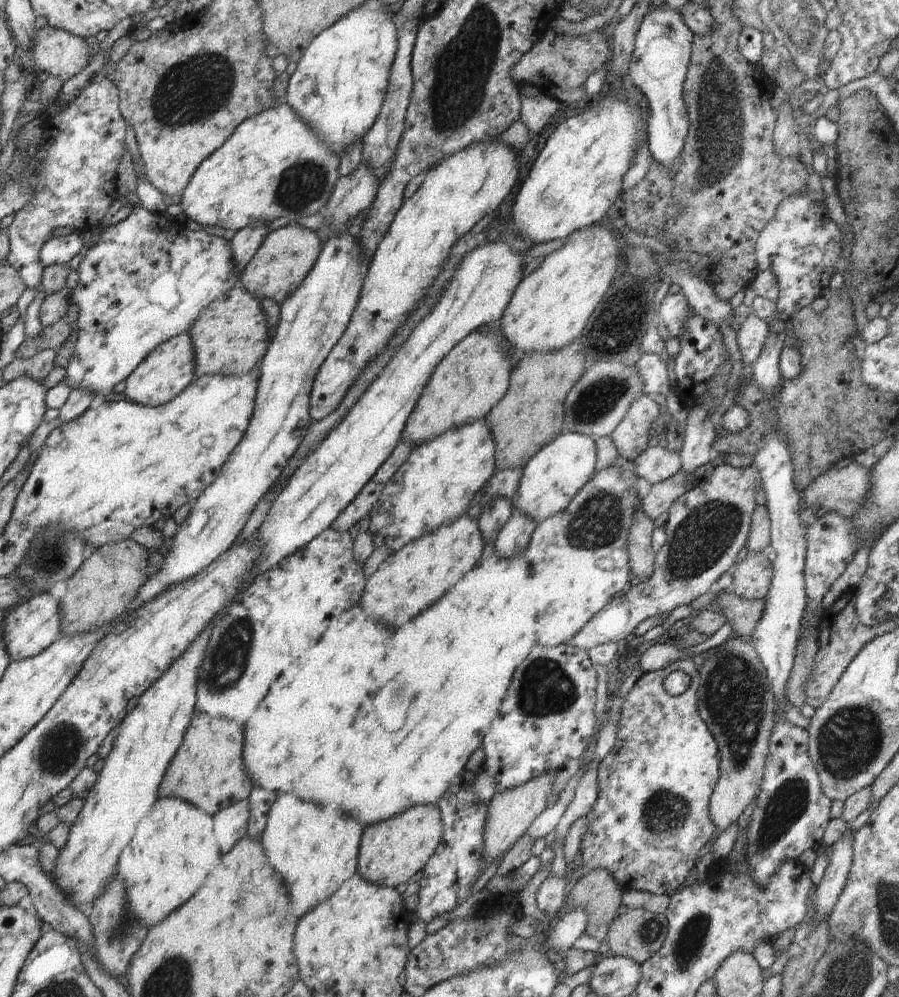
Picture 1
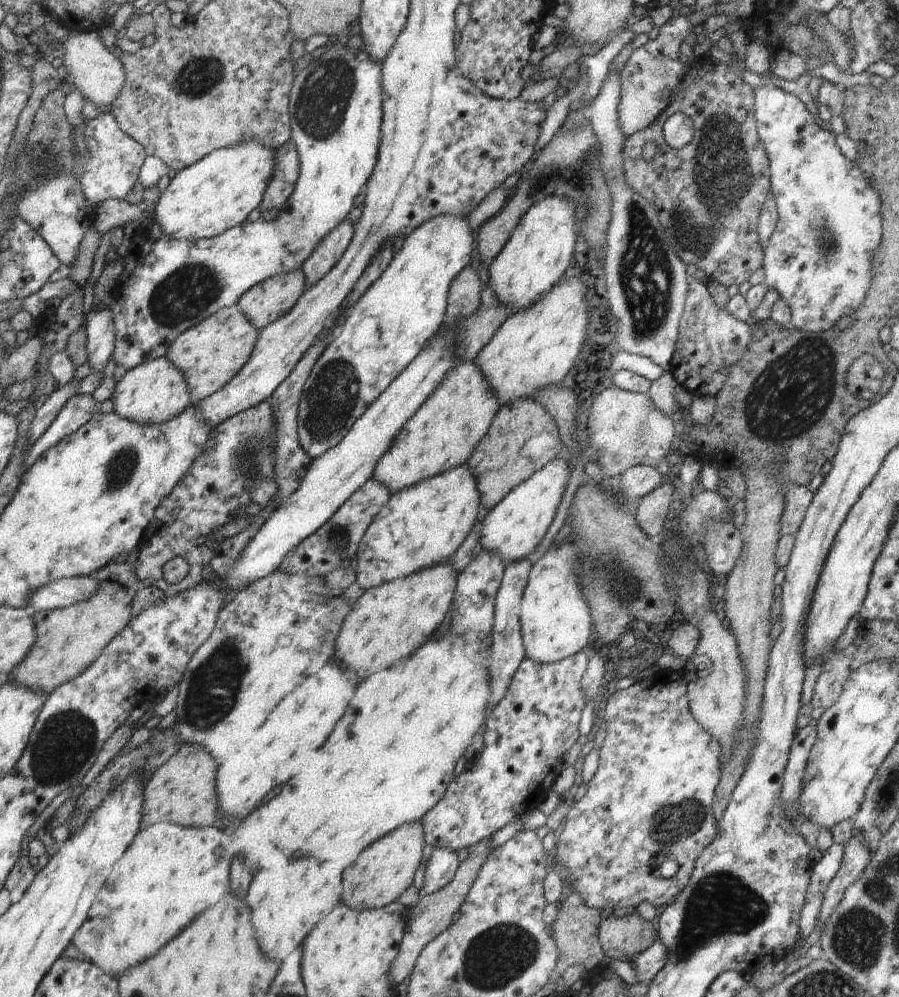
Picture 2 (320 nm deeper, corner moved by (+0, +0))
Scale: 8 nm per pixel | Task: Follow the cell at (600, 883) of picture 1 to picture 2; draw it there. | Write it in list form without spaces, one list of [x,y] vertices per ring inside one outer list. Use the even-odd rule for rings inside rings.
[[[573,893],[562,902],[557,910],[556,920],[553,923],[552,938],[558,946],[558,962],[556,964],[555,979],[560,979],[570,966],[582,964],[586,971],[602,964],[604,952],[599,940],[599,927],[602,922],[602,909],[590,907],[580,893]]]

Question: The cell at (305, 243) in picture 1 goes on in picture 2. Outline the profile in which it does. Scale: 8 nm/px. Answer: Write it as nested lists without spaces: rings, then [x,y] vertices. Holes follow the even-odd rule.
[[[301,268],[284,272],[284,274],[276,274],[266,278],[261,284],[256,284],[250,288],[237,303],[242,314],[246,314],[246,318],[262,331],[268,324],[275,322],[279,317],[285,316],[303,296],[307,287],[307,278],[304,278],[304,272]]]

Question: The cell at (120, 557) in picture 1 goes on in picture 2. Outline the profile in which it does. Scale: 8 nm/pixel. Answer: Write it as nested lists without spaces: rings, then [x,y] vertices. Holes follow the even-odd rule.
[[[137,547],[124,563],[113,561],[94,572],[91,576],[97,580],[97,588],[90,600],[52,611],[32,612],[36,640],[27,657],[7,675],[8,680],[50,695],[58,686],[80,676],[94,660],[98,660],[114,636],[129,624],[134,596],[144,588],[136,576],[139,552],[140,548]]]

